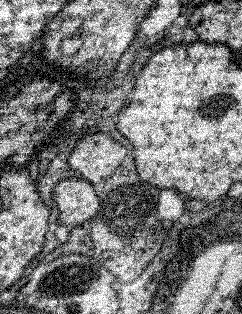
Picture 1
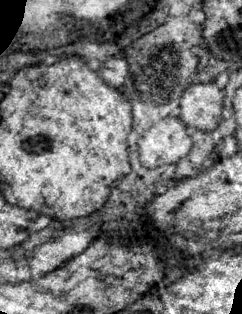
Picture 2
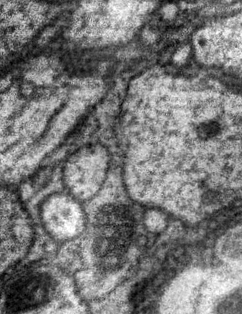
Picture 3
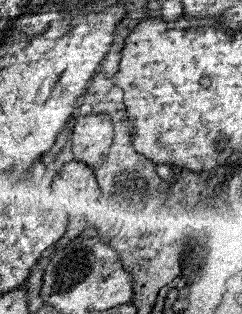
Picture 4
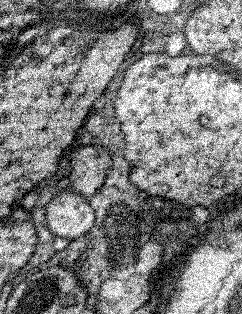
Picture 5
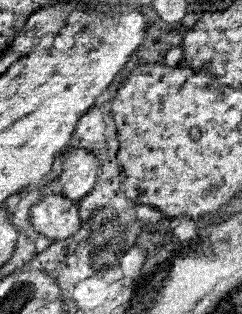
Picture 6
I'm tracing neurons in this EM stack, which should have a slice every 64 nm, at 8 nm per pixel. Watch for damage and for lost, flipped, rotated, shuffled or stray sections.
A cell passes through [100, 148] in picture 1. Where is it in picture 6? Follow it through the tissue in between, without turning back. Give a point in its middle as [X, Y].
[81, 168]

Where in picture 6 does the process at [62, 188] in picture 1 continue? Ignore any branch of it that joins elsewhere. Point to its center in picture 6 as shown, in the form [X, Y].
[57, 217]

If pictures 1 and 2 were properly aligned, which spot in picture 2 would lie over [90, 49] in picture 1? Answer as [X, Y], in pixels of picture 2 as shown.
[130, 246]

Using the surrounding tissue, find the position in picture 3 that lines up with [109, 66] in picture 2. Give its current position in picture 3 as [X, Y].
[164, 224]

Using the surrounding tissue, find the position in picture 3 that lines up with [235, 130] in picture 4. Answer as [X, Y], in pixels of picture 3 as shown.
[225, 187]

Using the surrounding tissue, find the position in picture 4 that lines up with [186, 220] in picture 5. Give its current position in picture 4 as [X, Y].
[191, 187]

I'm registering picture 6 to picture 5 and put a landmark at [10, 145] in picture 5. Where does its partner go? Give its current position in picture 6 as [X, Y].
[3, 140]

